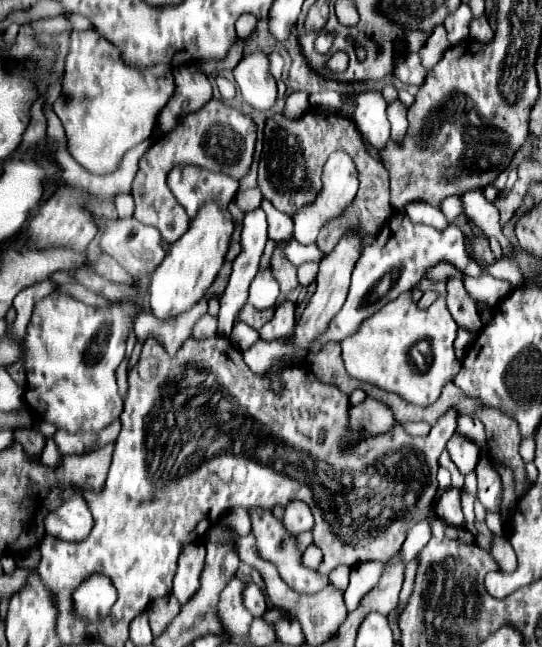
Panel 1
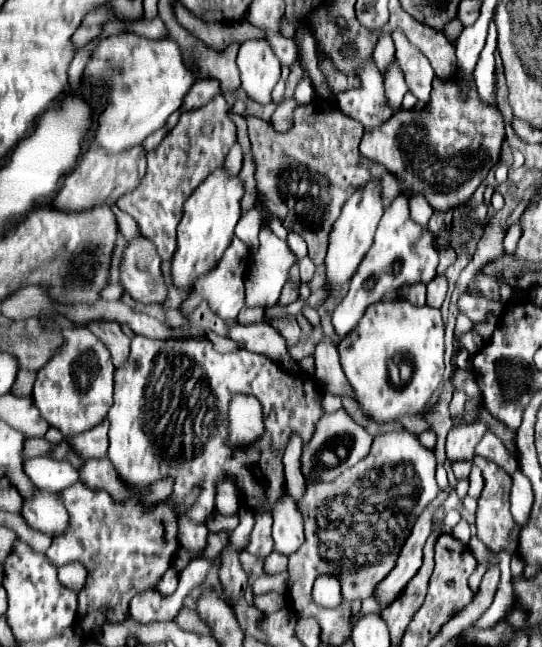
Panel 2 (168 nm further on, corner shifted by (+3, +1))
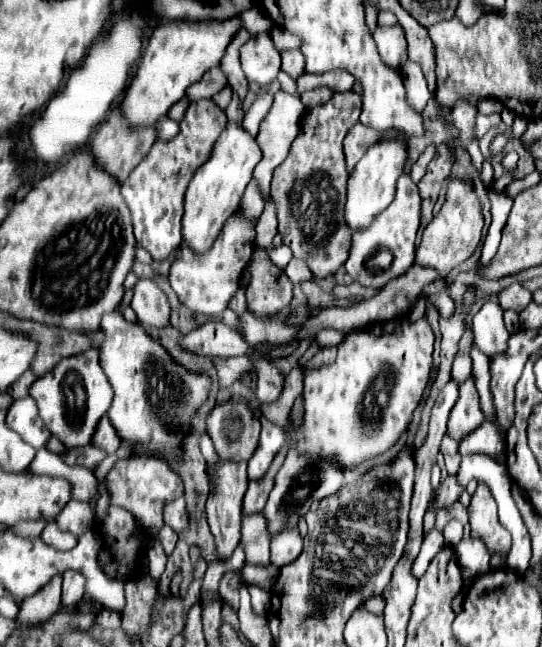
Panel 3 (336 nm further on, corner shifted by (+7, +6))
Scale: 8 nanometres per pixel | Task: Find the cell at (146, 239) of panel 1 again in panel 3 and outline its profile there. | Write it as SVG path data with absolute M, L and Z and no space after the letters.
M138 280L132 298L132 310L138 316L138 322L150 324L156 328L166 328L170 324L170 304L166 294L150 280Z

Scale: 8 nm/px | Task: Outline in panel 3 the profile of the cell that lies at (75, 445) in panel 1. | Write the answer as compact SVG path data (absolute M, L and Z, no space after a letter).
M104 416L104 418L100 420L100 424L98 424L98 432L94 432L92 444L96 444L98 448L102 448L102 450L106 450L106 452L110 454L110 452L116 452L116 450L118 450L120 442L122 442L122 440L120 440L120 436L116 434L112 422L108 420L108 416Z

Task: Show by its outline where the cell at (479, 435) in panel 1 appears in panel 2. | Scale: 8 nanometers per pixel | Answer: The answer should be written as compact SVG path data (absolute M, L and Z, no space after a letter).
M456 391L450 401L450 415L452 415L454 425L464 423L464 403L466 403L466 395L462 391Z

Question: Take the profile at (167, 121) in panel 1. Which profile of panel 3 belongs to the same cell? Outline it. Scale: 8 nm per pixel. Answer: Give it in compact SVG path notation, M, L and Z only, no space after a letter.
M216 66L216 68L210 68L210 70L202 76L202 80L198 80L196 84L192 84L192 86L188 88L188 98L190 98L192 102L202 100L202 98L210 98L210 96L218 94L224 86L228 86L228 78L226 78L226 74L222 72L222 68Z

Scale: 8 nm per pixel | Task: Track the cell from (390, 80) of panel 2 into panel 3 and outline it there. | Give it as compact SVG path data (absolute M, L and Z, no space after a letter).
M376 26L374 40L382 60L386 60L386 64L394 64L394 68L400 70L402 62L406 62L406 38L402 26Z

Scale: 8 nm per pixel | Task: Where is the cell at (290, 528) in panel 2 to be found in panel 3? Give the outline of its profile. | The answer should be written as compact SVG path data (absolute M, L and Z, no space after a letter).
M284 532L282 536L274 536L270 542L270 564L282 568L292 564L302 552L302 538L300 532Z

